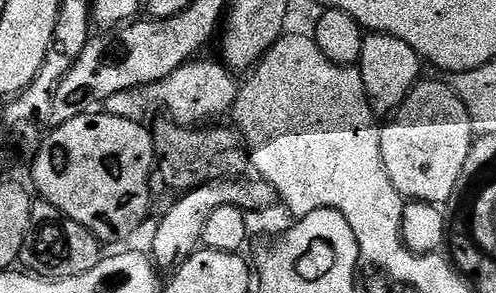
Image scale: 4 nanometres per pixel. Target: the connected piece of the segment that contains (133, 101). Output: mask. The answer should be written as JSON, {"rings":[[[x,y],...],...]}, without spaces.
{"rings":[[[195,58],[175,70],[167,78],[158,83],[144,84],[131,90],[119,91],[107,98],[103,110],[109,116],[126,118],[128,121],[146,123],[148,117],[161,108],[167,110],[166,115],[182,126],[195,126],[197,122],[225,115],[232,109],[237,100],[239,87],[236,75],[224,63],[215,60]]]}

